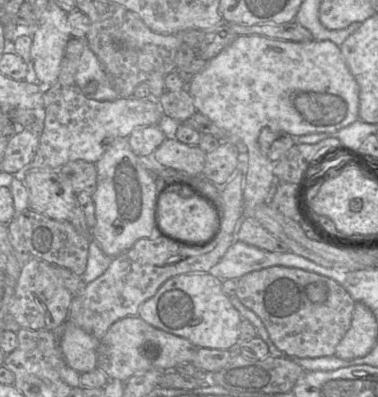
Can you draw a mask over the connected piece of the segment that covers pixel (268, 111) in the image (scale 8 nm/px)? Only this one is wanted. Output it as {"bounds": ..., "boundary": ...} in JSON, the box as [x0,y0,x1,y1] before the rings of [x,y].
{"bounds":[186,35,359,216],"boundary":[[[261,35],[238,36],[217,56],[213,57],[207,62],[205,68],[198,72],[190,81],[190,83],[187,84],[186,89],[193,98],[196,111],[204,114],[217,126],[225,130],[231,138],[230,141],[238,143],[242,147],[242,150],[246,151],[248,155],[248,170],[244,182],[243,193],[243,199],[245,202],[245,216],[246,208],[253,209],[254,207],[265,202],[271,204],[271,197],[275,193],[274,164],[276,162],[270,161],[261,152],[258,143],[258,137],[262,129],[269,128],[270,130],[280,130],[290,134],[292,137],[298,137],[311,133],[335,132],[352,124],[359,119],[359,86],[345,63],[340,47],[338,47],[335,43],[329,40],[293,42],[281,39],[268,38]]]}

